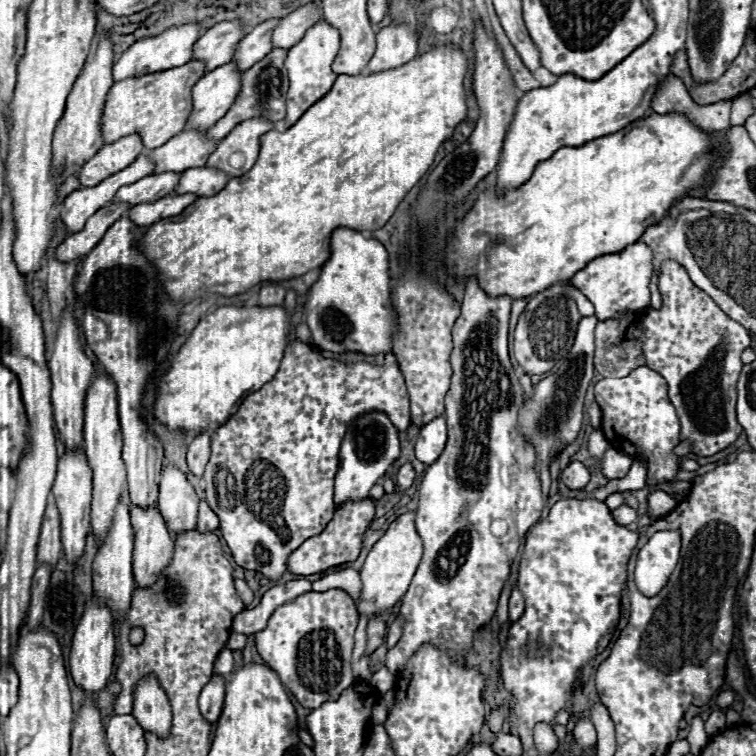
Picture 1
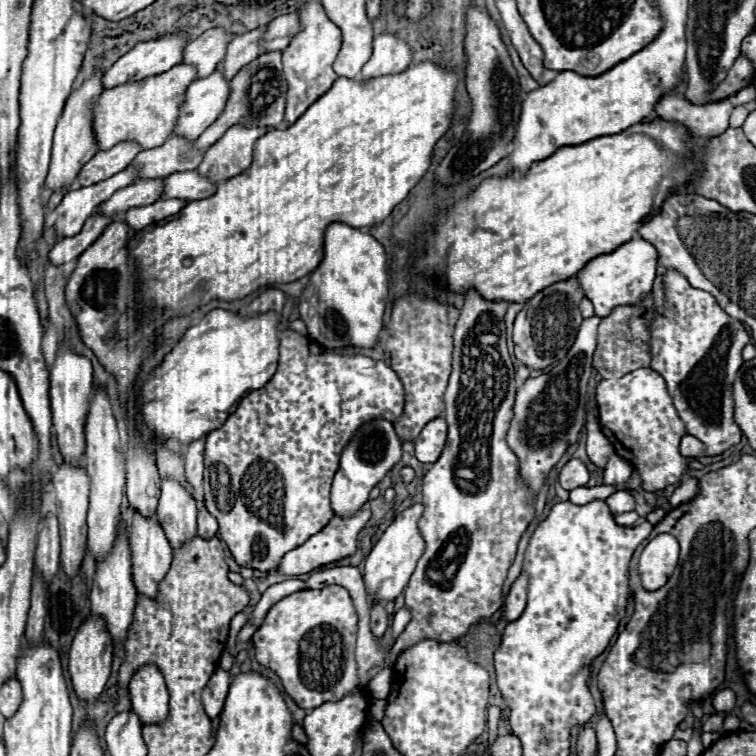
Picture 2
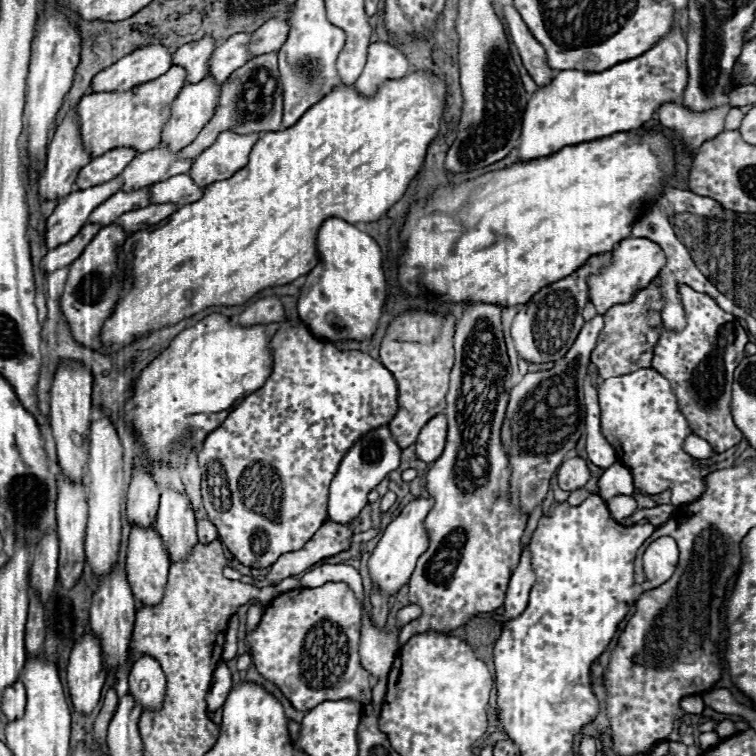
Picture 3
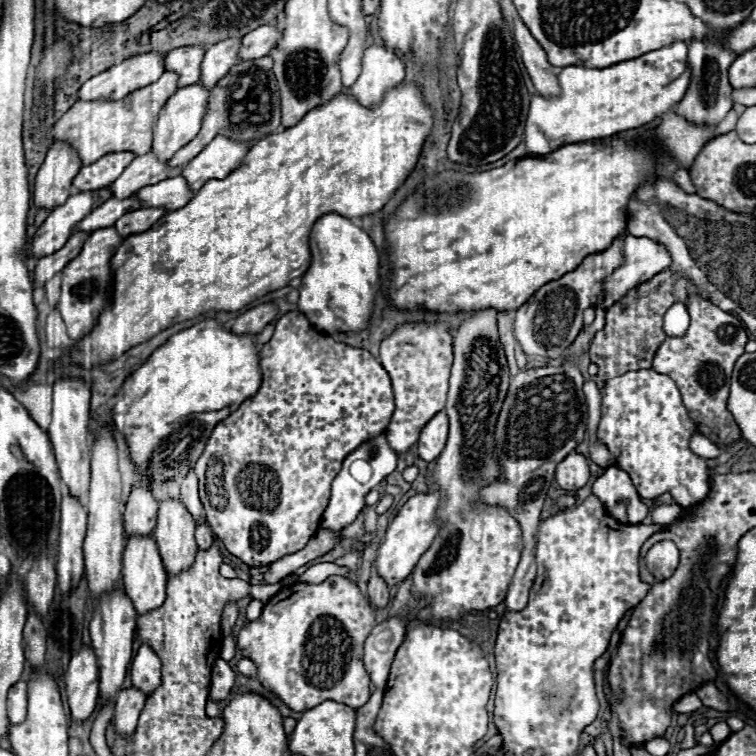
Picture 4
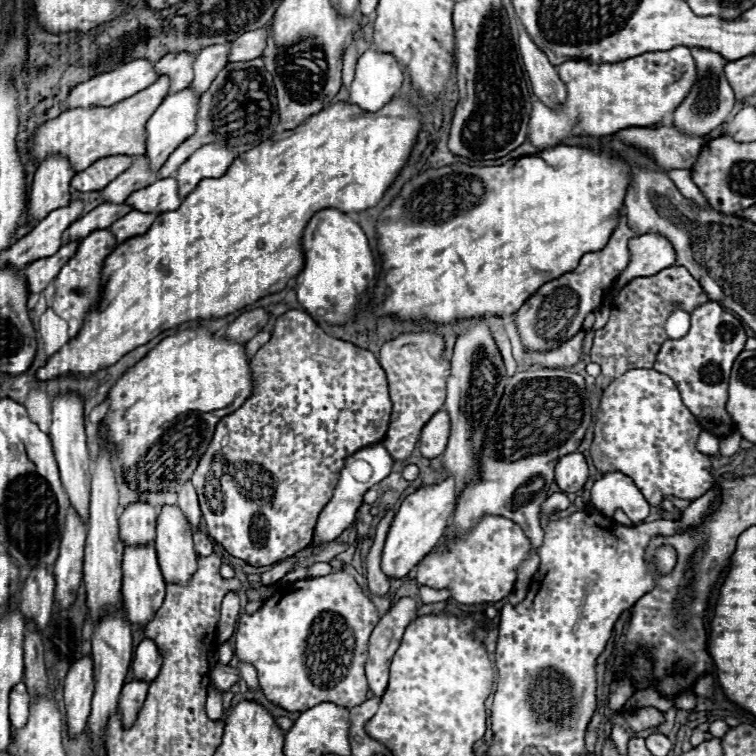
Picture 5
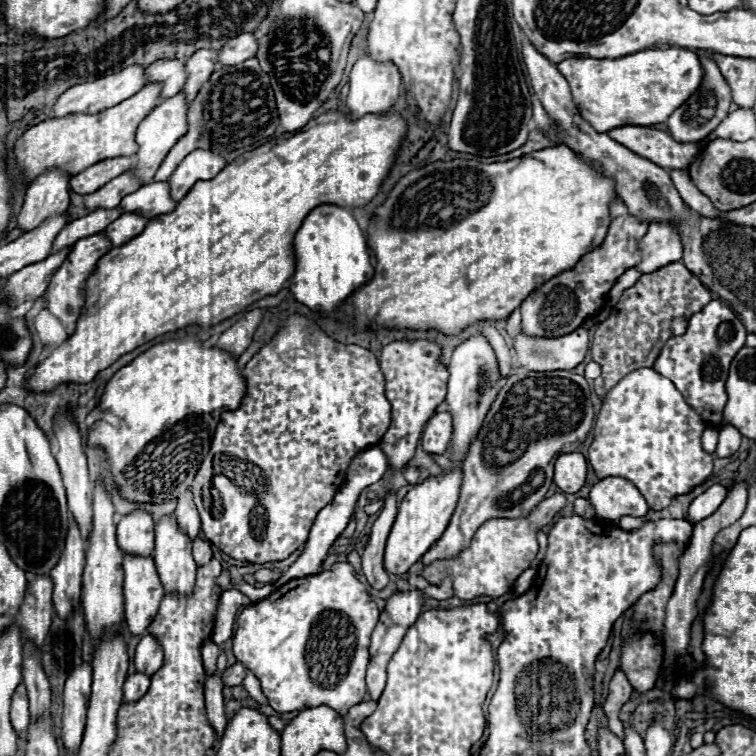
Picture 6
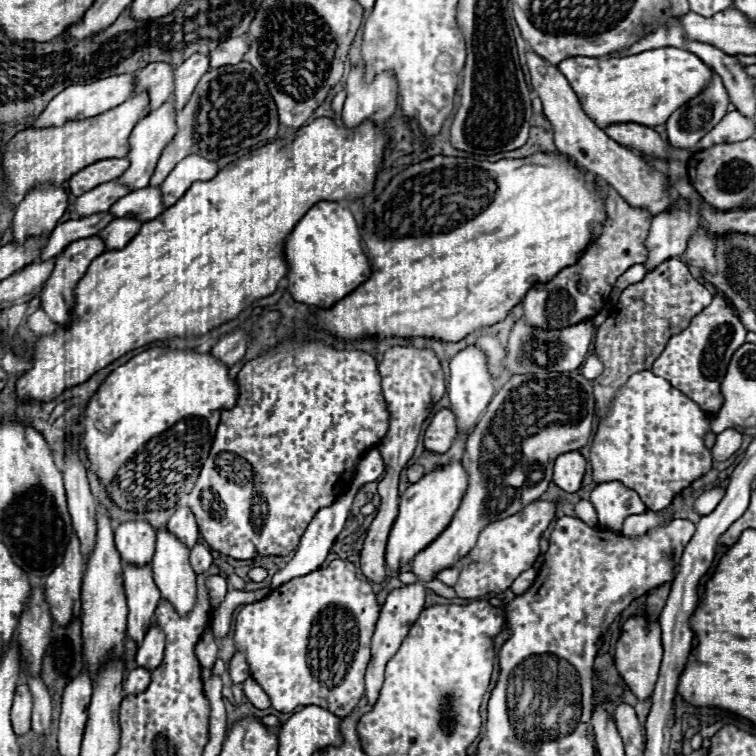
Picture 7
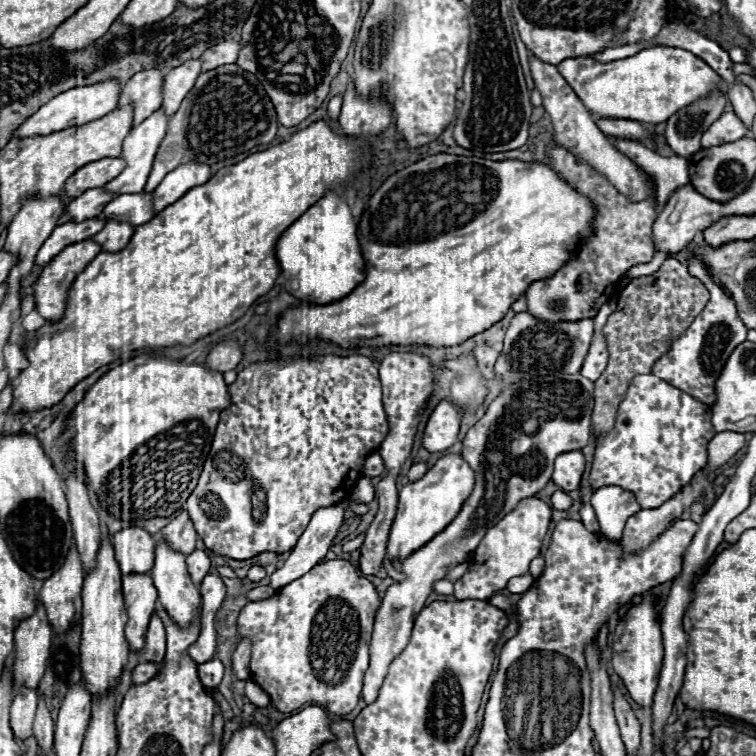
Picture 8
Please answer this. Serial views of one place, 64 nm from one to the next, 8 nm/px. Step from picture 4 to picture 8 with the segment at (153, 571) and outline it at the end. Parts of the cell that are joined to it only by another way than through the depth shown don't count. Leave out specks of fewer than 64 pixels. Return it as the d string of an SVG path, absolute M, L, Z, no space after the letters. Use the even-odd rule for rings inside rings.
M130 574L130 578L122 578L122 588L124 588L124 604L128 612L126 640L132 652L142 652L146 644L148 622L154 614L158 594L150 574Z

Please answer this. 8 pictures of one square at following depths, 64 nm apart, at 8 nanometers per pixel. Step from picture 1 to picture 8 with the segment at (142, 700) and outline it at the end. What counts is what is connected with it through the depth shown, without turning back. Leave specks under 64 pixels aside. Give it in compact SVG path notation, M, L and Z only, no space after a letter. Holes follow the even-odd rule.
M154 614L148 626L148 636L146 636L146 648L140 652L142 662L160 662L164 658L166 650L166 638L164 638L164 624L162 620Z

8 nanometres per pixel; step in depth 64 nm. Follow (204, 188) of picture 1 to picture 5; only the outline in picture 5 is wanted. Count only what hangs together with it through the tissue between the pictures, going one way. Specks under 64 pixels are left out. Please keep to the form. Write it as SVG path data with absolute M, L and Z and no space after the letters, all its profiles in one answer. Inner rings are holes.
M174 178L156 180L154 184L132 192L126 198L126 204L134 210L146 210L154 214L162 214L162 210L176 210L182 198L178 196L178 184Z

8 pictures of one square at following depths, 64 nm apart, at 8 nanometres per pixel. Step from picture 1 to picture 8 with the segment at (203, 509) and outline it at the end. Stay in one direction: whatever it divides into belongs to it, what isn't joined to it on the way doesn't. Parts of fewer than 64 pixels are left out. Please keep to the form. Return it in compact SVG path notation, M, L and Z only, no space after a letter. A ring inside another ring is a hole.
M194 550L190 556L186 556L186 568L188 568L188 574L190 574L194 586L198 588L202 584L202 578L210 570L210 558L208 558L208 554L204 550Z

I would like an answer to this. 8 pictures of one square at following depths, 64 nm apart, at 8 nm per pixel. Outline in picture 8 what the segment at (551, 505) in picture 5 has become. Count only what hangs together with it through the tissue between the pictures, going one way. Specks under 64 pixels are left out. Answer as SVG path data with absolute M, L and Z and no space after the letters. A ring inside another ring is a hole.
M522 498L518 506L508 512L503 519L492 526L482 538L480 546L472 556L472 566L468 572L454 584L454 598L458 600L488 600L498 590L502 590L502 576L524 576L534 558L540 556L542 540L548 532L552 508L538 498Z

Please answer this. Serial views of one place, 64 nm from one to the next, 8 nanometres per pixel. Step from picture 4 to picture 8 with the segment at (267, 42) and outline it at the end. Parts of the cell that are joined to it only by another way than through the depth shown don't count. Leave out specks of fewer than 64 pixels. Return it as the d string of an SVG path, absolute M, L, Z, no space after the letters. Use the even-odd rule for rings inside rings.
M236 40L232 42L222 42L222 44L216 44L212 48L208 48L200 60L202 60L202 72L206 70L214 70L218 66L224 66L224 64L234 64L236 58L238 58L238 50L242 46L238 46Z

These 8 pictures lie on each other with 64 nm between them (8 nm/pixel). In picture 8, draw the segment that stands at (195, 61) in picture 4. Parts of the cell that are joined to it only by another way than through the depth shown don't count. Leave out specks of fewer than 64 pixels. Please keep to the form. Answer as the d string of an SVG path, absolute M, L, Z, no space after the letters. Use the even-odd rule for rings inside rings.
M144 70L144 72L134 74L122 86L118 108L124 108L126 104L134 106L132 126L138 126L142 120L146 120L152 112L156 112L160 108L162 78L164 78L164 74L160 70Z

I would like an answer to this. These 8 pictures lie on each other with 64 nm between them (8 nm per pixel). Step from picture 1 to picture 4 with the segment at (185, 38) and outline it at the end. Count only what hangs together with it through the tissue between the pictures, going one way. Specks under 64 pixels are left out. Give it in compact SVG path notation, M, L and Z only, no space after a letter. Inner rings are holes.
M138 54L128 58L84 82L76 94L76 100L122 100L126 94L156 82L164 72L162 62L164 56L160 54Z

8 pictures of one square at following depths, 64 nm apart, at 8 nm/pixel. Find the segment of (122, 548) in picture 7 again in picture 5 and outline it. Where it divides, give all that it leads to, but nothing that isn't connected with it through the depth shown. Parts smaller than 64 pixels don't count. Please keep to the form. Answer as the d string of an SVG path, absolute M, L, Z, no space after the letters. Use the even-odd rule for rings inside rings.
M138 500L120 516L120 540L126 546L154 546L156 510Z

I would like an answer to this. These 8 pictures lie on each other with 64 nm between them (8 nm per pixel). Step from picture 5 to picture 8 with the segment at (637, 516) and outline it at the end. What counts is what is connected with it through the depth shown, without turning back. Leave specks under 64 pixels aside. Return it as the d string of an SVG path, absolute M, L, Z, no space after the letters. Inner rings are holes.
M620 486L598 488L592 496L592 508L600 524L600 534L610 542L620 542L626 518L640 510L634 494Z

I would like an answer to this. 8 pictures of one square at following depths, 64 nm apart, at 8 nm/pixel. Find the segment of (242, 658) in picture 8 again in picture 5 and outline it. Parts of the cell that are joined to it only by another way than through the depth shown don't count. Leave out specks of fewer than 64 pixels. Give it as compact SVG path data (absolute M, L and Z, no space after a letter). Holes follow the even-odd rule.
M216 666L216 668L210 672L210 678L212 678L212 684L214 684L220 692L226 692L226 690L230 690L230 688L240 680L240 672L238 672L236 668L220 670L220 666Z

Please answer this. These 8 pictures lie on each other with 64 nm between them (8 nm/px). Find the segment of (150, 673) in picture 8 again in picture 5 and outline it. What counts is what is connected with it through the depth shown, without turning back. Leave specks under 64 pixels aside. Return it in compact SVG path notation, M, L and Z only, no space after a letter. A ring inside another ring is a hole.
M132 680L126 682L120 694L120 702L118 702L118 712L122 714L122 724L130 726L130 722L134 722L134 714L138 712L138 706L142 706L142 702L146 700L146 692L148 692L148 682L142 680Z

